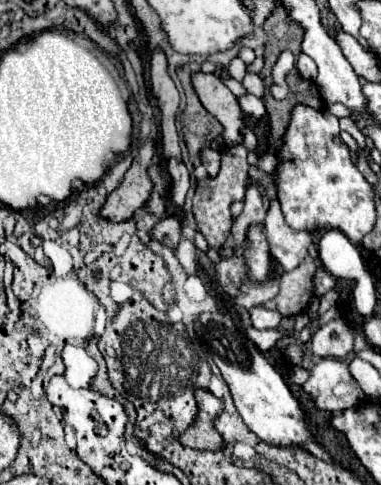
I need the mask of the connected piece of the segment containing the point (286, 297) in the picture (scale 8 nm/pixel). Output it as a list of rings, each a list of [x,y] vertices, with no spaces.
[[[307,256],[295,270],[285,272],[281,278],[279,294],[265,302],[265,308],[277,310],[283,316],[297,316],[305,312],[309,300],[313,298],[313,274],[317,268],[317,260]]]

